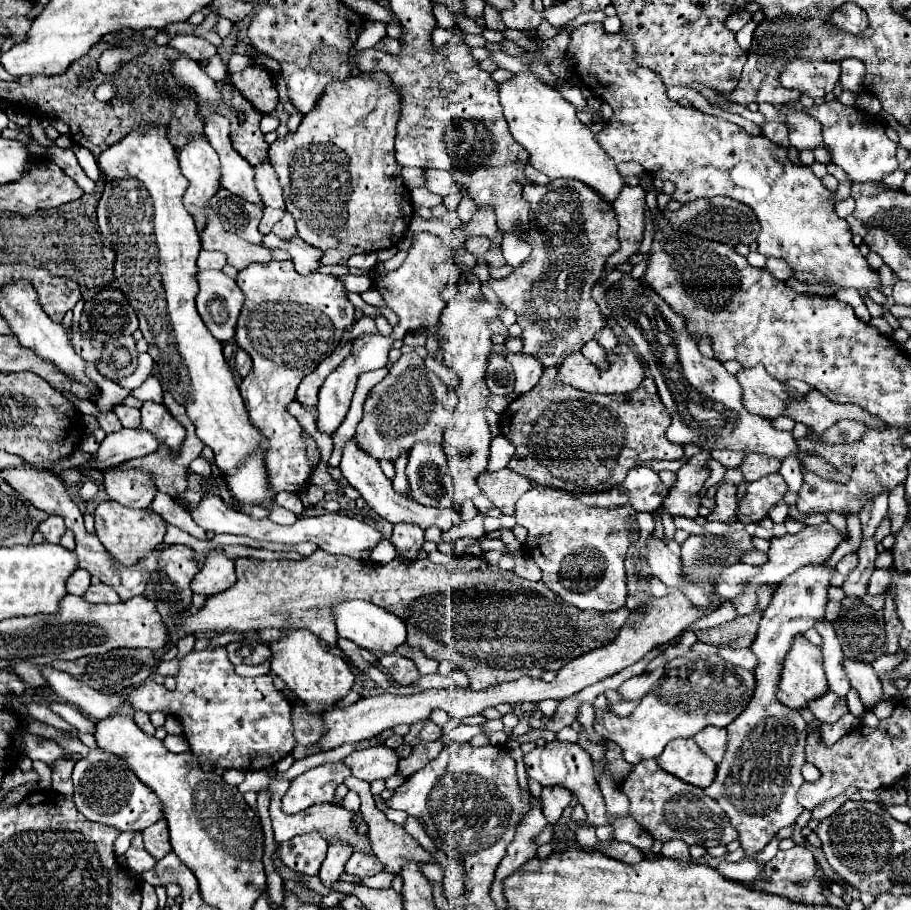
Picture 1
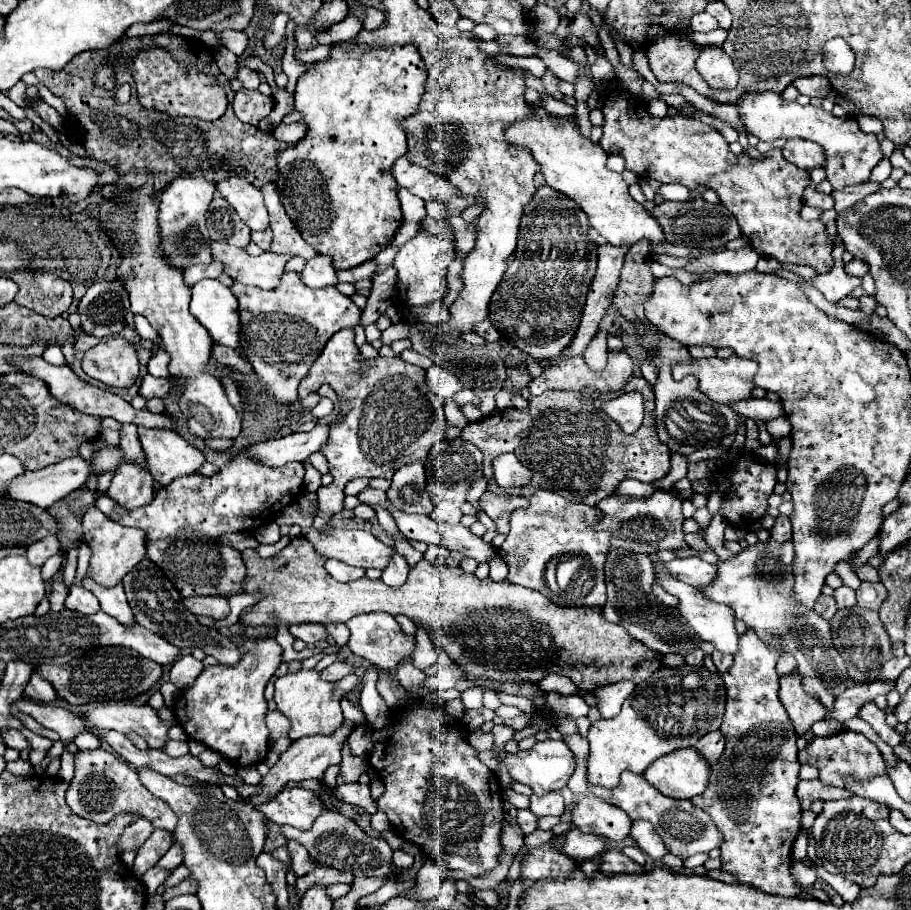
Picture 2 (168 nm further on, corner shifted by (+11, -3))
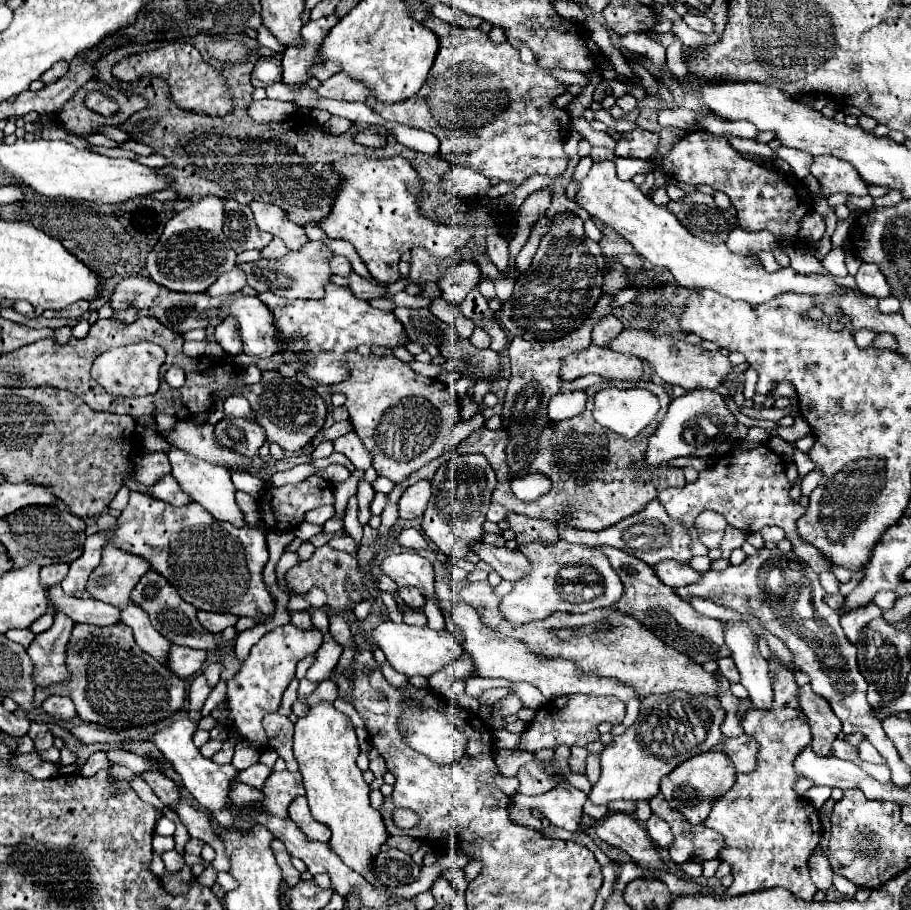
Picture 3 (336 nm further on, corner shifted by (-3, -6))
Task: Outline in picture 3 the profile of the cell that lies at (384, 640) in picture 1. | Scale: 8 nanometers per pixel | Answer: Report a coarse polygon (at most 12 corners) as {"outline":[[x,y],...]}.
{"outline":[[382,622],[374,644],[404,676],[432,676],[462,648],[448,630]]}

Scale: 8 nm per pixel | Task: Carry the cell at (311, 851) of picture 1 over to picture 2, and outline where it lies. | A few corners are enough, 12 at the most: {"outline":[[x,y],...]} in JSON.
{"outline":[[288,841],[290,867],[296,877],[310,873],[318,863],[298,843]]}

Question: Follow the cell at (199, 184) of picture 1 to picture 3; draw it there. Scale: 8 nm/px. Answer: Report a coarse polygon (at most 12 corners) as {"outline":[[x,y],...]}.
{"outline":[[224,202],[168,220],[146,258],[172,292],[206,292],[234,268]]}

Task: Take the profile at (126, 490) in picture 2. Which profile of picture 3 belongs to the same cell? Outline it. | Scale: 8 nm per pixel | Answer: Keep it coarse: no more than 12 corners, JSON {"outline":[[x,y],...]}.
{"outline":[[164,476],[150,486],[154,498],[172,506],[190,504],[192,498],[174,480]]}

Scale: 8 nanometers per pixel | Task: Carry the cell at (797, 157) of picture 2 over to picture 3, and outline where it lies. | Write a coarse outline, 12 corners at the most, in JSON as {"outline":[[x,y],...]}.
{"outline":[[814,156],[816,198],[868,194],[856,168],[834,156]]}

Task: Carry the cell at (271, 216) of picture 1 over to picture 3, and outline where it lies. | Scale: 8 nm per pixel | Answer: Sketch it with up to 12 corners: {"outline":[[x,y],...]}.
{"outline":[[278,238],[262,250],[262,258],[282,258],[288,254]]}

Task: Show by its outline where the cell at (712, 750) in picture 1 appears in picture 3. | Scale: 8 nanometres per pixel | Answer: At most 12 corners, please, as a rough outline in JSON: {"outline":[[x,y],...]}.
{"outline":[[728,738],[726,754],[738,772],[754,772],[758,742]]}

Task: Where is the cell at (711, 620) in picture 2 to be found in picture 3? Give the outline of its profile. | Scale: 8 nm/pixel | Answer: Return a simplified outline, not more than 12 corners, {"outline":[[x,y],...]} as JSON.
{"outline":[[726,622],[726,644],[754,708],[770,710],[772,680],[750,628]]}

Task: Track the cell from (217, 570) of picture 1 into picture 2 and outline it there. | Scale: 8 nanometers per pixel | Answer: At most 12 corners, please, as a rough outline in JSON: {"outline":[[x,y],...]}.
{"outline":[[226,595],[186,597],[194,615],[222,619],[230,613]]}

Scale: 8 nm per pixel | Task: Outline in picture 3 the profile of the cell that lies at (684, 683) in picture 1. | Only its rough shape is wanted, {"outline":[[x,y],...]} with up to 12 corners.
{"outline":[[642,698],[600,756],[588,800],[650,800],[710,752],[716,698]]}

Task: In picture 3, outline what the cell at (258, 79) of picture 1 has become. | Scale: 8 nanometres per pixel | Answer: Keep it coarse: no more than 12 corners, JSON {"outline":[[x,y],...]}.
{"outline":[[270,98],[250,104],[258,122],[286,120],[298,106]]}

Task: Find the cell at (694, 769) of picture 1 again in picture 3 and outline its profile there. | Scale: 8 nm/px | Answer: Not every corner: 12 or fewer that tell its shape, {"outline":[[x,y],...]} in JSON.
{"outline":[[722,752],[686,760],[662,778],[662,796],[690,824],[736,782]]}

